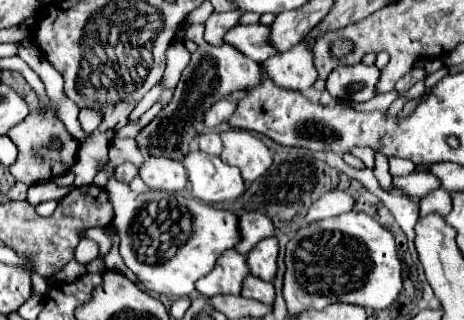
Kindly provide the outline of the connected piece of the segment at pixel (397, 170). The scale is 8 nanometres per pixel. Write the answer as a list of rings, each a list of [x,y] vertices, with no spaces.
[[[389,158],[389,172],[391,176],[407,176],[411,174],[415,168],[413,162],[403,160],[403,158]]]

